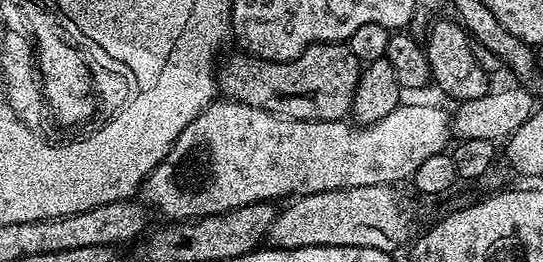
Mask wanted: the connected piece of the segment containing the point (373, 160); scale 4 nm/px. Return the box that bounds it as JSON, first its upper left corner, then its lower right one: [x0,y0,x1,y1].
[141,101,453,221]

